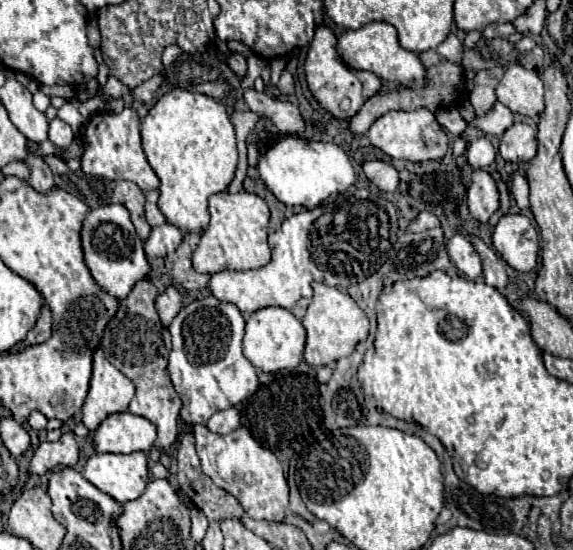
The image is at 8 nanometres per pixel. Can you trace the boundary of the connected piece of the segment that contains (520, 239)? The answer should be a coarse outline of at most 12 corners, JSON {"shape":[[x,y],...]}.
{"shape":[[504,215],[492,245],[516,271],[536,267],[538,233],[526,215]]}

